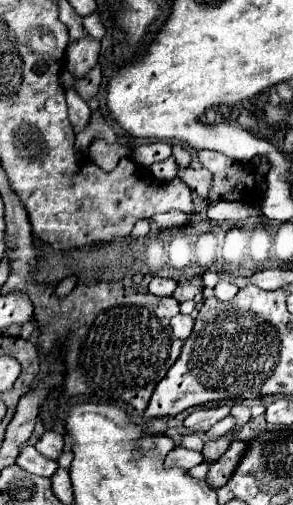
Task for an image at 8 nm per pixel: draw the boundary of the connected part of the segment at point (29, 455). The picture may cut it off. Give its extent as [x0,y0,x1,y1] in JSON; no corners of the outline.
[17,444,57,478]

